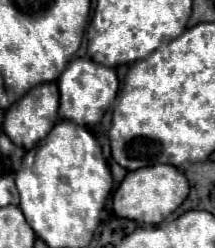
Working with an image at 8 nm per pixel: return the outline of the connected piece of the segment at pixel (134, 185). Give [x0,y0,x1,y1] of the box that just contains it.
[113,165,189,225]

